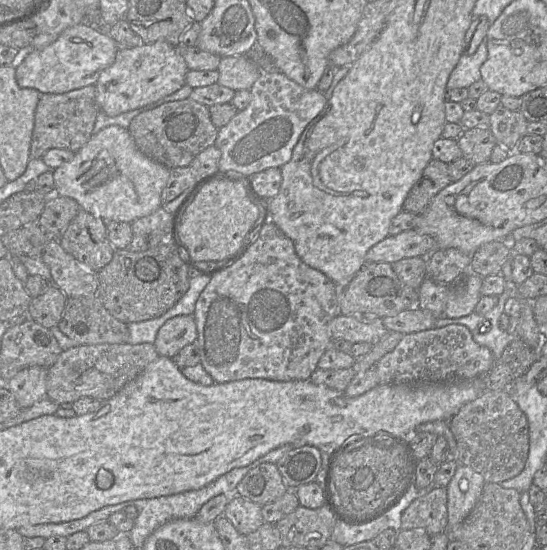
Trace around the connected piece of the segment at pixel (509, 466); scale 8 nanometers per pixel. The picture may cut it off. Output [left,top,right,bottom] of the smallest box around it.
[445,390,529,484]

